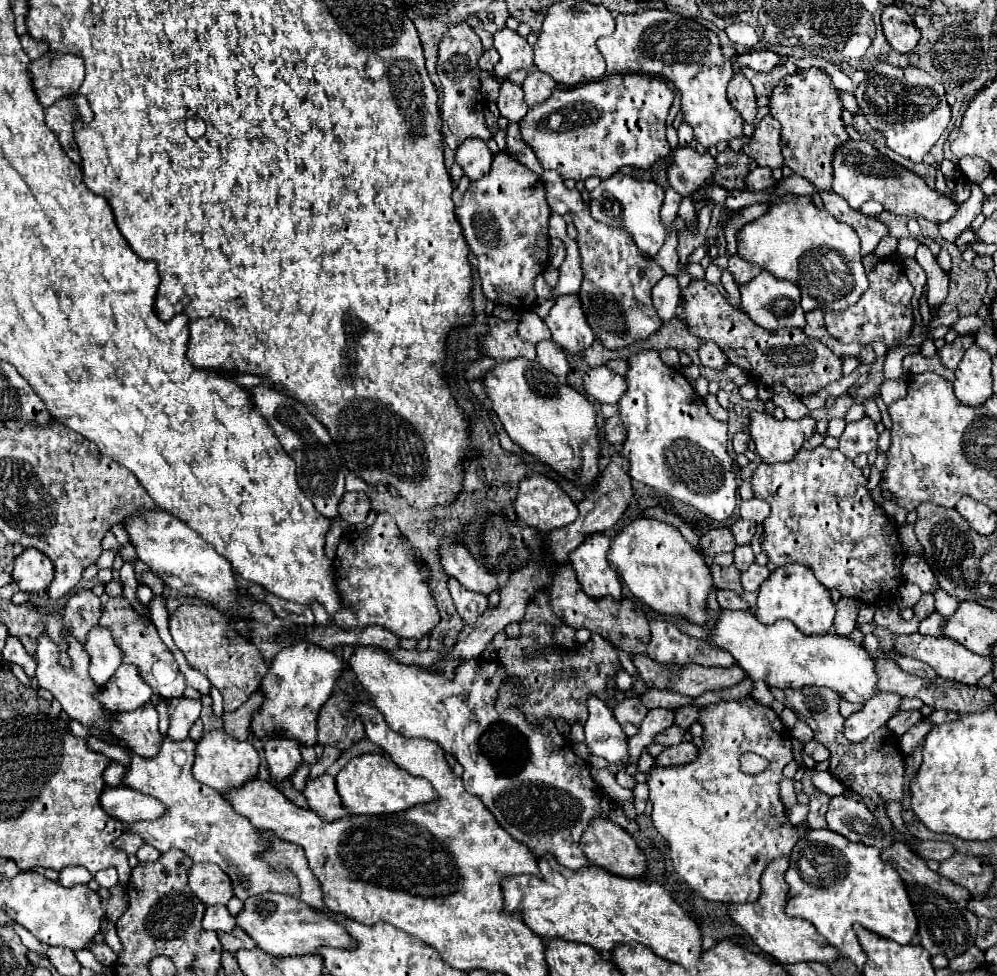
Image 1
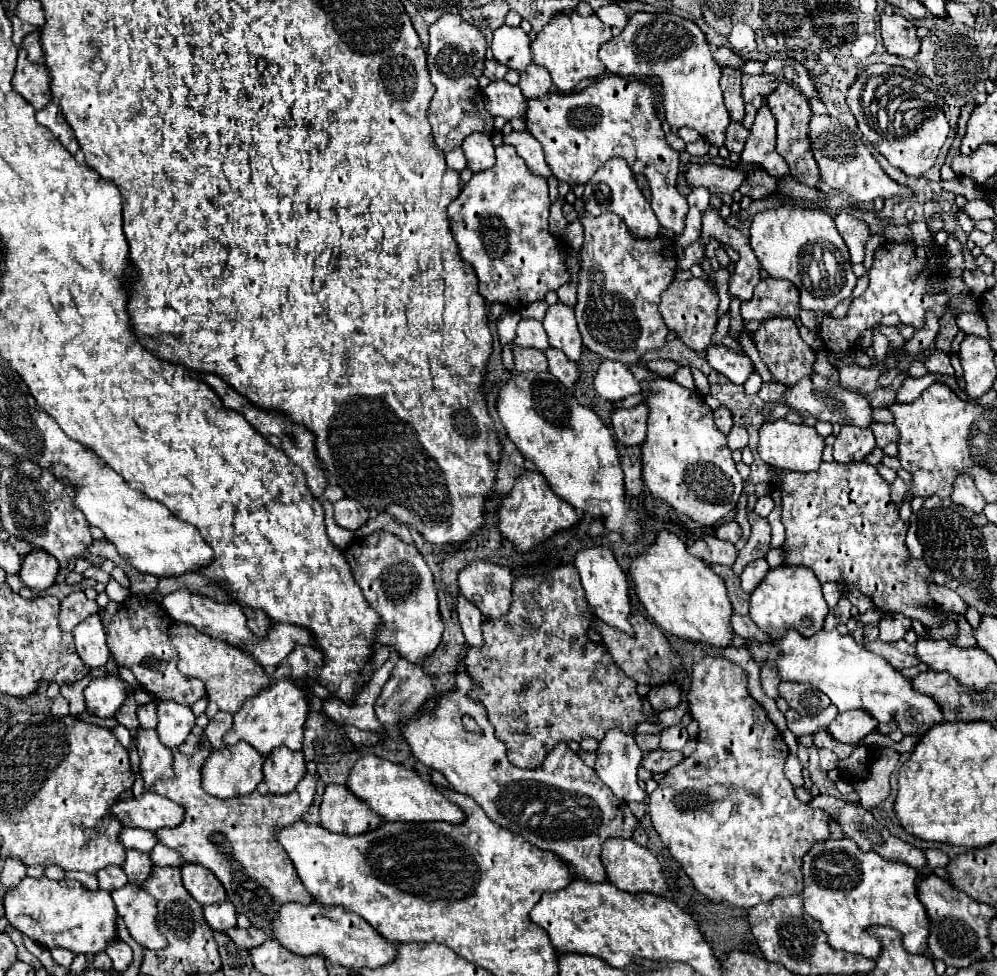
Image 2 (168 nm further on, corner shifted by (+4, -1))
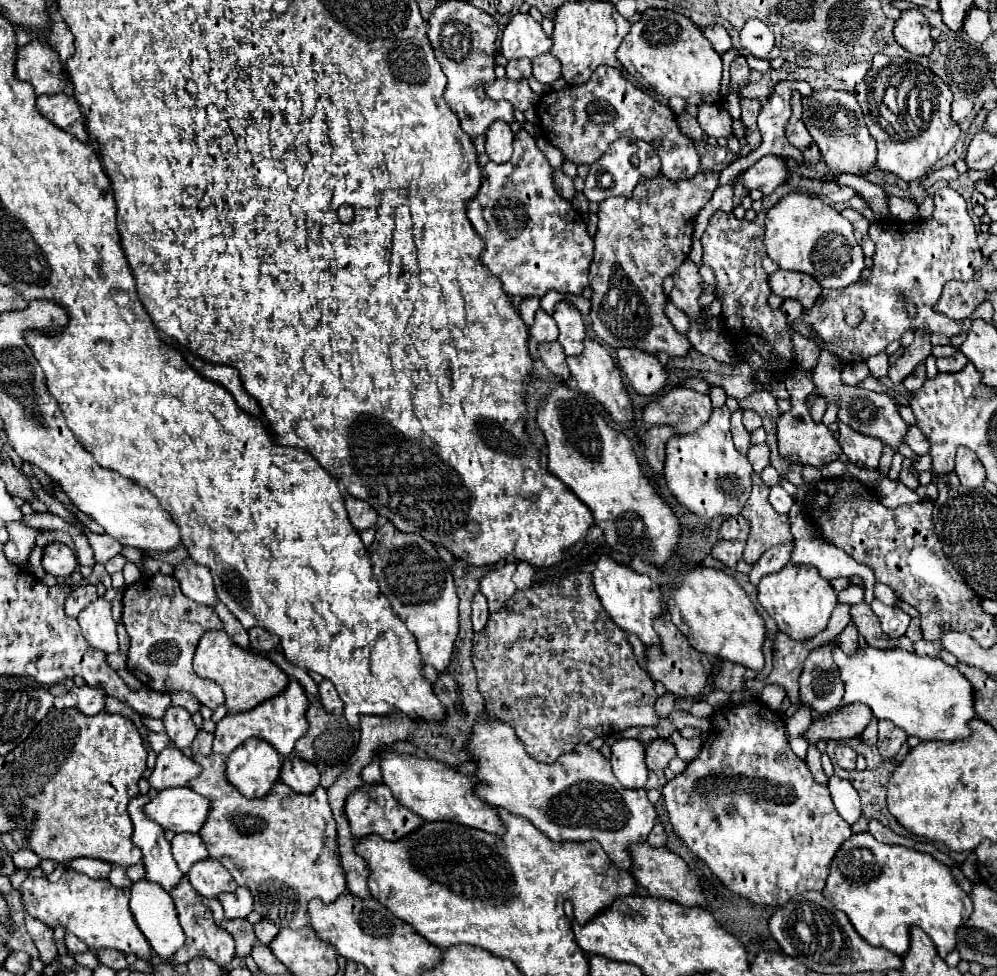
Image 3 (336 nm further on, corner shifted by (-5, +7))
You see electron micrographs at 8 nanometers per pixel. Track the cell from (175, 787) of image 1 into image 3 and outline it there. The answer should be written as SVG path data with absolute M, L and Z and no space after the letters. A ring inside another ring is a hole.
M199 732L191 744L195 754L193 760L203 766L203 774L197 776L189 786L211 800L211 810L199 836L207 844L211 858L219 860L231 872L237 886L251 890L251 894L255 896L255 912L259 912L265 920L271 920L279 928L299 930L309 924L307 904L313 898L321 898L329 904L347 890L347 874L335 854L337 832L331 808L327 804L327 792L323 786L319 786L313 794L297 794L287 788L287 784L277 782L275 788L271 788L267 800L249 800L227 780L225 760L211 752L211 742L213 734Z

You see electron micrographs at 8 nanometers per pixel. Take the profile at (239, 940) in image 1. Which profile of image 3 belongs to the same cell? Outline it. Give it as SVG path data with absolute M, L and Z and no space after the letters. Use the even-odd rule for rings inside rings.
M261 920L255 924L255 934L263 944L271 944L271 940L279 934L279 928L267 920Z

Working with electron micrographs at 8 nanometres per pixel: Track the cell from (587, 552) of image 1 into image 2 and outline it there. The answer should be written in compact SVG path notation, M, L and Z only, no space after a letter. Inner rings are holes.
M590 546L590 548L584 548L584 550L580 550L576 554L574 566L576 566L576 570L578 570L580 578L582 578L586 600L588 600L590 608L594 610L596 618L602 620L608 626L614 626L618 630L634 634L632 626L628 622L628 614L630 614L628 580L626 580L626 574L622 572L622 568L616 564L612 550L608 546Z

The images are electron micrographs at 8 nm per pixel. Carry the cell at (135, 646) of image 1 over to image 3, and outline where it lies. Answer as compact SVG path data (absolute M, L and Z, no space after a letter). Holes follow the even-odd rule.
M153 574L153 576L145 576L145 578L137 580L135 584L127 586L123 592L123 626L129 634L127 670L135 678L139 678L143 682L143 686L157 690L157 692L165 692L165 694L173 694L173 692L181 692L181 690L191 692L203 706L209 706L211 710L215 710L219 704L223 704L223 690L215 682L199 678L191 666L191 660L193 660L193 654L195 654L195 648L197 648L201 636L209 630L223 630L223 622L219 620L215 610L189 600L181 592L181 586L173 576Z

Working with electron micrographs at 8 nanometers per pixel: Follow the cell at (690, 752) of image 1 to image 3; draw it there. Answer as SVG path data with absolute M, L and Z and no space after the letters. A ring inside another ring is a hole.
M657 738L645 746L645 764L649 770L667 768L667 764L673 756L675 756L675 746L665 738Z

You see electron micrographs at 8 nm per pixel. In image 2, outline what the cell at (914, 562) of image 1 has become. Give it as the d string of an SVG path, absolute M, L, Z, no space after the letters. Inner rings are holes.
M926 582L926 586L928 586L928 592L930 592L932 600L934 600L942 610L946 610L946 612L956 612L956 614L962 614L962 616L964 616L966 604L962 602L962 598L960 598L956 592L952 592L950 588L940 586L940 584L936 584L936 582Z

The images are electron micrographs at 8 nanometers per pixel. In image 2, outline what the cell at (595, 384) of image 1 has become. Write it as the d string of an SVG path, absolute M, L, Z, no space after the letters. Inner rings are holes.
M604 360L594 376L594 390L610 402L624 400L626 396L640 392L640 382L632 376L626 364Z

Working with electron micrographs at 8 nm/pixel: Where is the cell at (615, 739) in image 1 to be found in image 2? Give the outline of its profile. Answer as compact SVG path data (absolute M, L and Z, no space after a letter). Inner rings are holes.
M618 728L606 730L596 750L596 774L622 802L646 800L646 792L638 788L638 768L642 762L642 750L638 748L632 734L620 732Z

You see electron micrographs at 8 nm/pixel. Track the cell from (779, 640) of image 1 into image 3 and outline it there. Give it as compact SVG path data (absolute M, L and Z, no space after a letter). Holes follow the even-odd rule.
M871 646L859 648L855 656L845 656L839 648L833 652L835 662L841 670L843 682L845 682L845 704L861 702L871 708L871 712L877 718L891 720L897 728L905 730L907 736L917 736L919 740L963 740L971 734L969 722L977 718L975 714L975 690L971 682L959 672L959 668L947 666L941 658L931 656L917 656L903 648L893 650L877 650Z

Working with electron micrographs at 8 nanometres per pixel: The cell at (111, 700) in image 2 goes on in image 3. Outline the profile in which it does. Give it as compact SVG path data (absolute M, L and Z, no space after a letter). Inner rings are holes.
M83 686L83 688L71 688L71 692L75 694L75 708L79 708L79 712L83 712L85 716L95 716L103 710L103 690L99 688L91 688L91 686Z

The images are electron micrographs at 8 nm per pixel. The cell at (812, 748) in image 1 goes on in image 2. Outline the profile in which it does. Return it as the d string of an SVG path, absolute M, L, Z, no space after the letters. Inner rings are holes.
M820 748L818 754L820 754L820 768L822 768L822 770L834 770L834 768L836 768L838 756L836 756L832 750Z

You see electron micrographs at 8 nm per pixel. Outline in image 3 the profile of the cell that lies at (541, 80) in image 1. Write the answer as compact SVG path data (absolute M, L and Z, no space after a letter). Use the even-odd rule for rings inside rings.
M541 54L531 60L533 64L533 76L541 84L551 84L557 78L561 78L561 62L553 54Z

